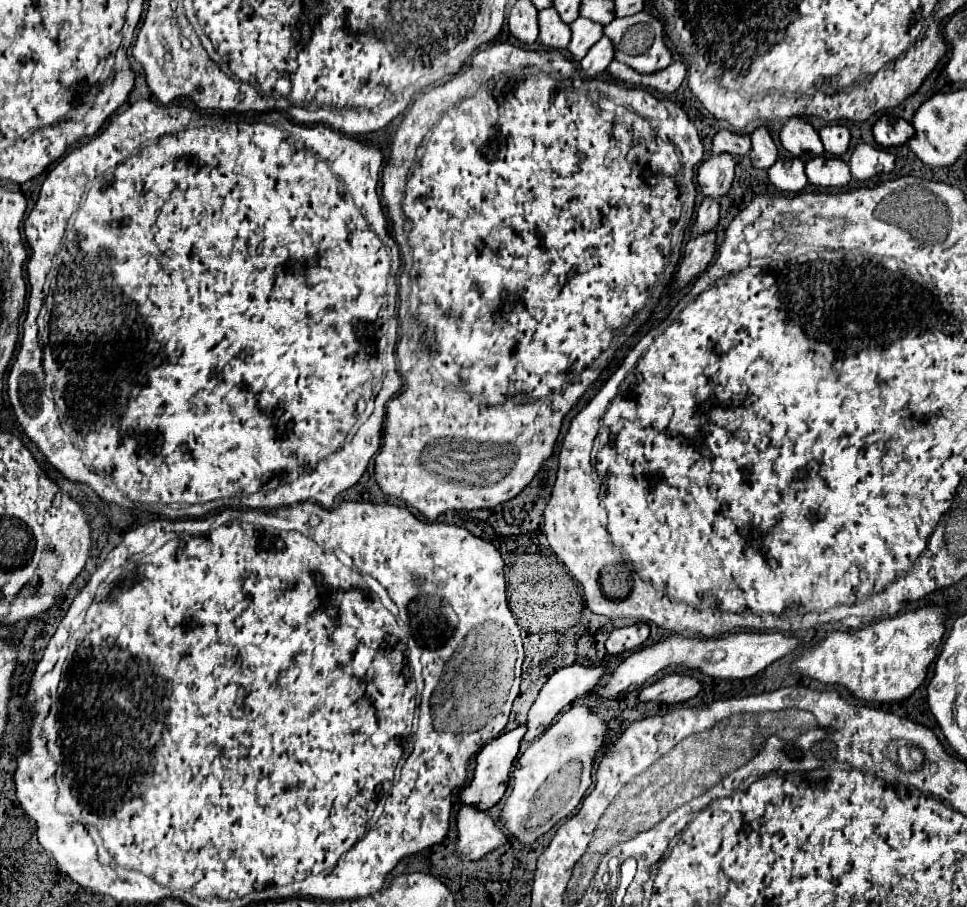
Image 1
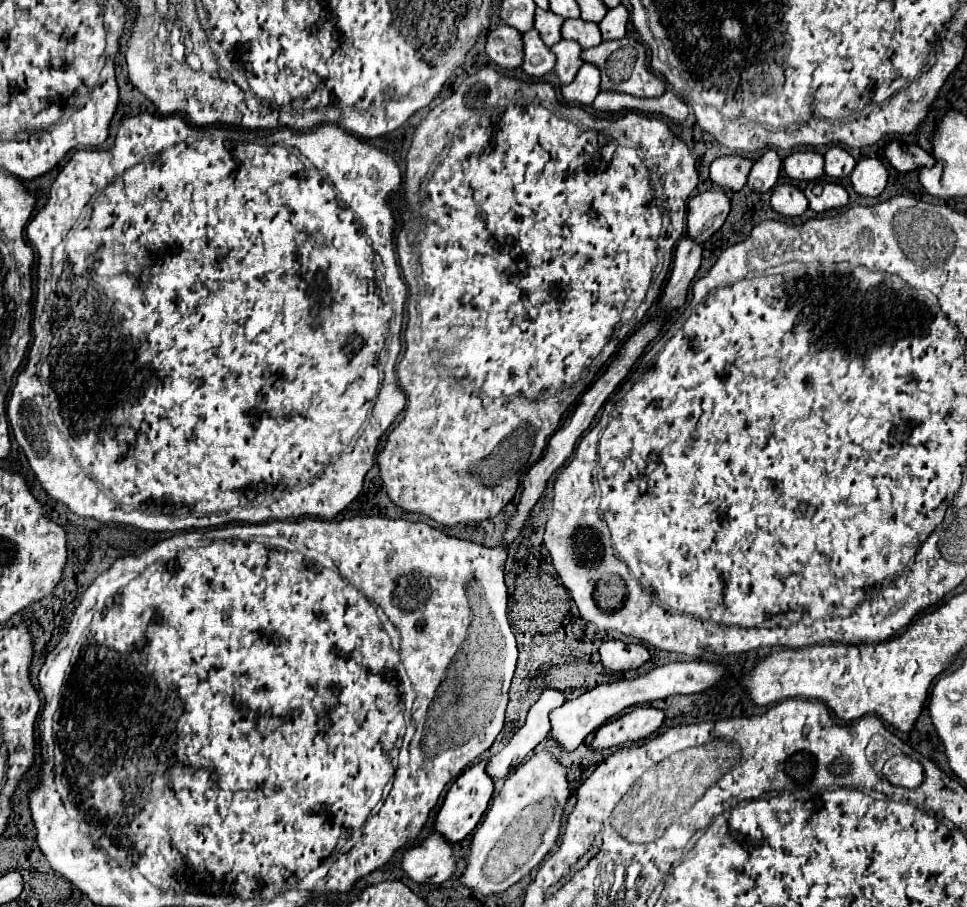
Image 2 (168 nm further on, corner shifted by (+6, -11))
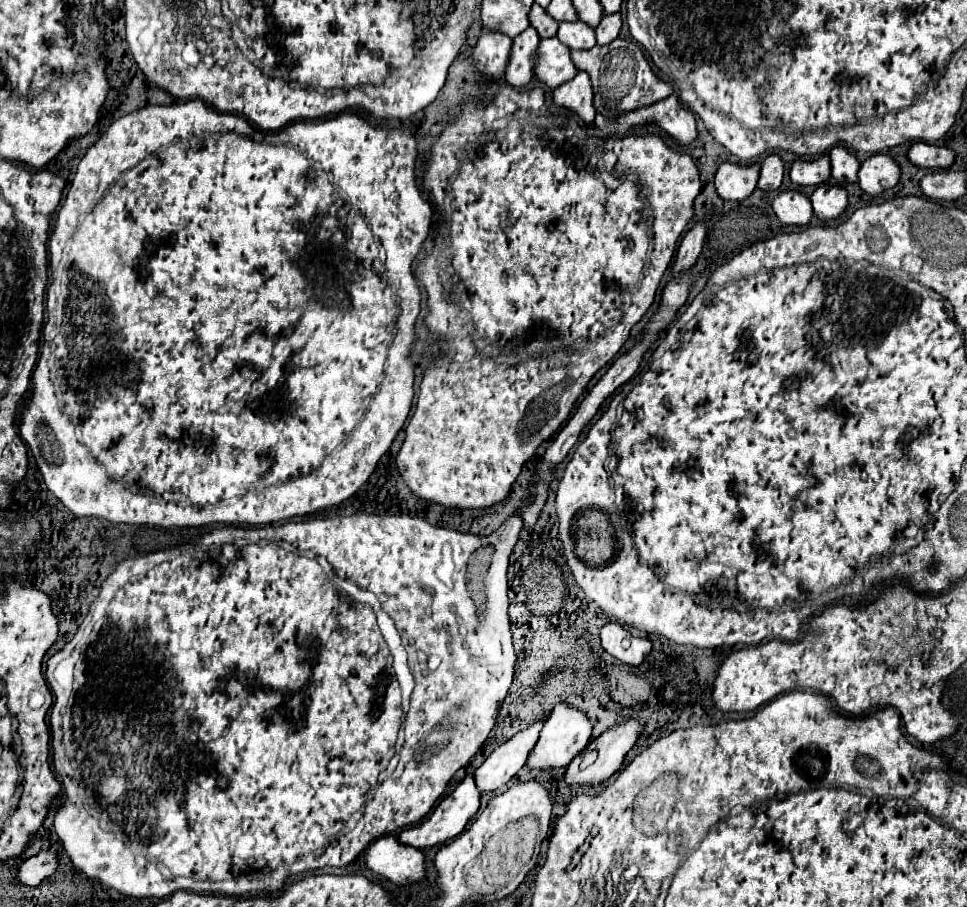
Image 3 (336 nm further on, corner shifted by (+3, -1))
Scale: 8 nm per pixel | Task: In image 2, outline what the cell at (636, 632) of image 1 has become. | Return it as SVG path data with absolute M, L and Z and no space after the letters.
M610 639L600 645L600 657L608 671L622 673L622 671L632 671L642 667L650 659L650 653L640 643L626 645L618 639Z

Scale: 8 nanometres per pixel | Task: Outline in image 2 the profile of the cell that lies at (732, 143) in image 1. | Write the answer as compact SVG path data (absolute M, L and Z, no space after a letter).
M718 157L710 165L710 181L722 189L740 191L746 185L752 161L744 157Z

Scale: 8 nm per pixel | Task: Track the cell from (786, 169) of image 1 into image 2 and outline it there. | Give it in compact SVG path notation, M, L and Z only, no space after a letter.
M778 185L772 193L770 205L776 213L792 219L792 217L800 217L808 209L808 199L794 185Z

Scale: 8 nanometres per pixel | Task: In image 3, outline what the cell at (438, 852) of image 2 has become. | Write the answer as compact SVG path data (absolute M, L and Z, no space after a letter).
M383 835L365 853L367 867L379 877L397 885L425 879L425 853L419 847L403 845L395 835Z

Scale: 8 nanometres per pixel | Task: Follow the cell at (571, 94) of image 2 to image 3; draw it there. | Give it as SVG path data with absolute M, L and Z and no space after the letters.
M579 71L571 81L559 85L553 91L553 99L559 107L567 107L575 111L583 123L593 123L595 105L593 105L593 87L591 79L585 71Z

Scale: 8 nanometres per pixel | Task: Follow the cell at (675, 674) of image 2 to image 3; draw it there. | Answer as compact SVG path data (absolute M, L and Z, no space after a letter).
M557 703L551 711L551 717L549 721L545 723L541 735L539 735L539 741L537 745L533 747L531 755L529 755L529 769L561 769L561 767L567 767L571 763L571 759L583 751L583 747L587 747L589 739L591 739L591 731L593 731L593 723L591 719L587 717L585 711L569 705L569 703Z

